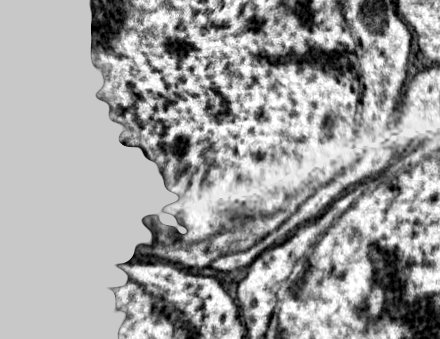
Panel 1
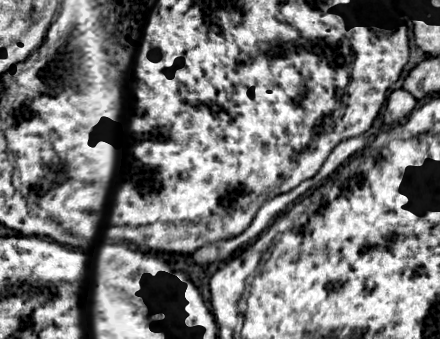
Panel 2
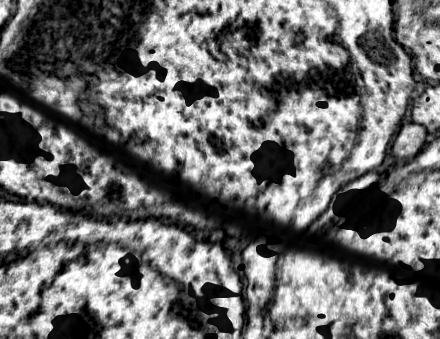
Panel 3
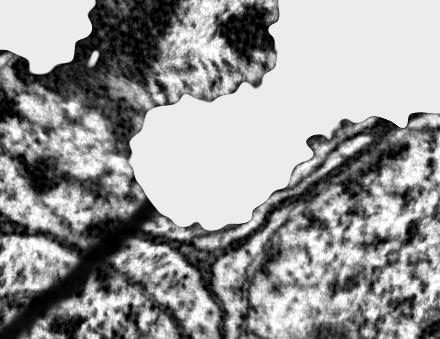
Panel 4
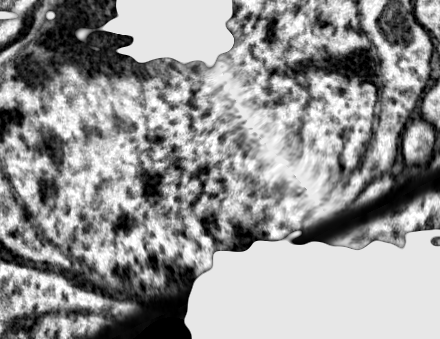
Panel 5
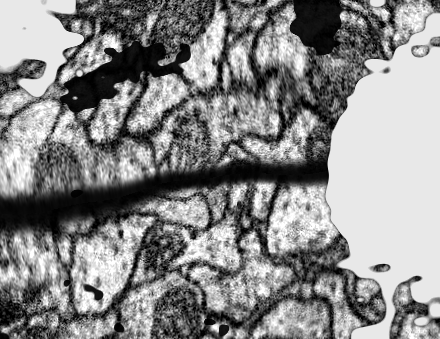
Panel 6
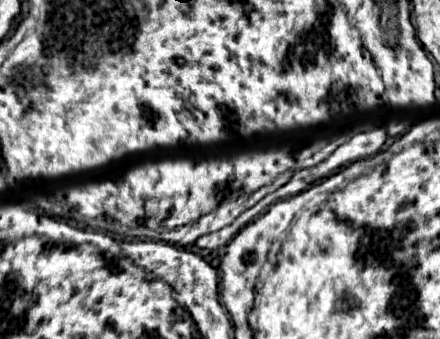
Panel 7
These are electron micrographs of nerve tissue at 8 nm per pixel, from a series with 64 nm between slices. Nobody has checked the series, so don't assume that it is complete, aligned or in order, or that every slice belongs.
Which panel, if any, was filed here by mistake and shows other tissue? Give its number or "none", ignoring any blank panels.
6

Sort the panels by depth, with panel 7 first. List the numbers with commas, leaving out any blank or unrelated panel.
7, 1, 5, 3, 2, 4

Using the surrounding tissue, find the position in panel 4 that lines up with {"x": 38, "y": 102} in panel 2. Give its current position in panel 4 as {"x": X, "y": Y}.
{"x": 18, "y": 97}

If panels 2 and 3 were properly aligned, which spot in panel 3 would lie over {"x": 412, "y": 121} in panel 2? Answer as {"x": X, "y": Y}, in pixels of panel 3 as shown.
{"x": 428, "y": 151}

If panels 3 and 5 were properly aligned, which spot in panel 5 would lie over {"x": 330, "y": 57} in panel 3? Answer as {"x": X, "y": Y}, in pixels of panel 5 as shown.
{"x": 347, "y": 44}

